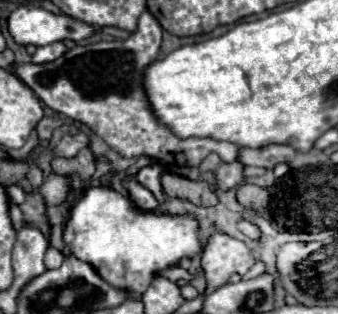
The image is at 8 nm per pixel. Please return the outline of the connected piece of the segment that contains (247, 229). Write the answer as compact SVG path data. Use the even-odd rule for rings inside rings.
M240 218L240 220L236 222L236 226L238 226L238 230L240 230L246 238L252 238L252 240L262 240L262 232L260 232L260 228L258 228L254 222Z

